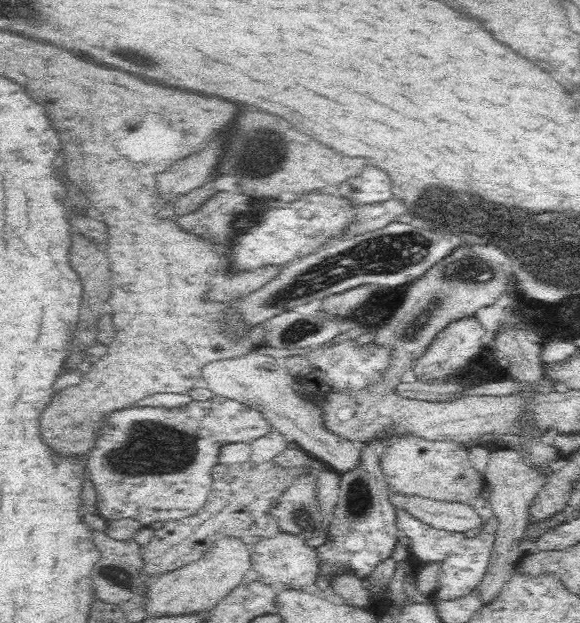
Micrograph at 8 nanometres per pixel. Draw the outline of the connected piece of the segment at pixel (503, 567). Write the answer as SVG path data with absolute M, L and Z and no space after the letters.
M493 447L489 454L489 462L484 472L487 487L489 487L489 506L494 516L498 518L498 528L491 548L489 557L489 567L485 576L479 584L479 590L482 592L481 599L488 603L503 586L503 583L509 578L511 569L515 561L527 553L527 548L519 542L519 538L524 536L524 530L528 522L528 508L535 494L540 490L544 483L547 473L536 472L531 467L527 467L521 461L521 455L506 447Z

